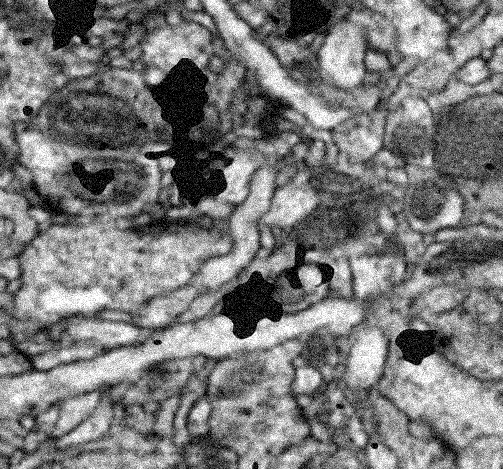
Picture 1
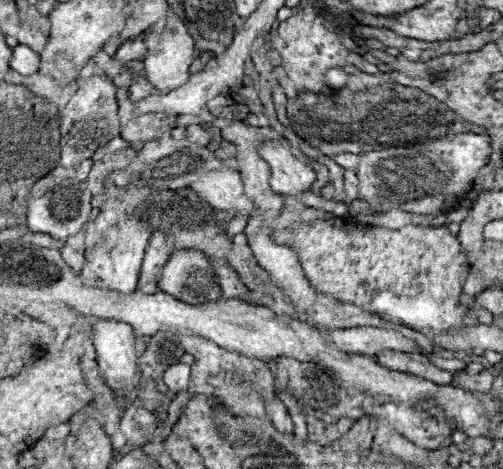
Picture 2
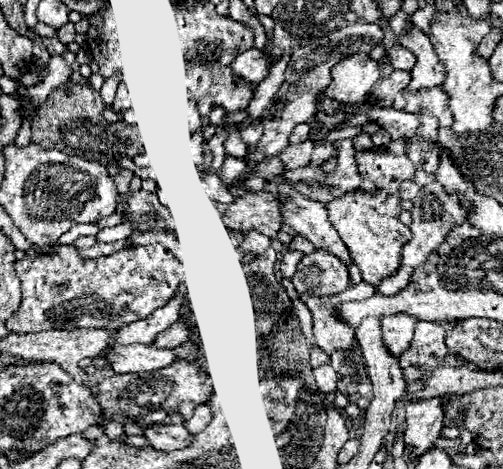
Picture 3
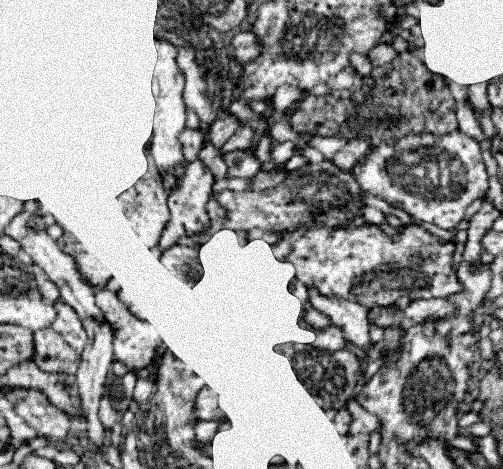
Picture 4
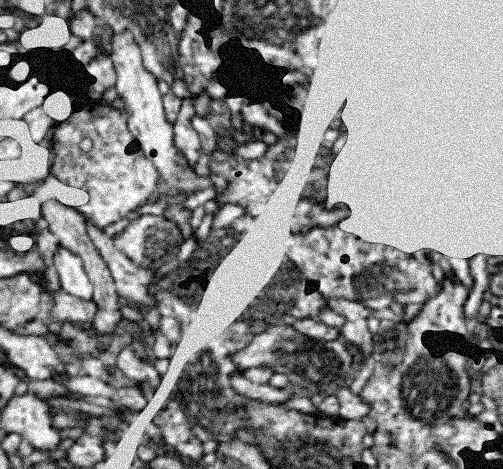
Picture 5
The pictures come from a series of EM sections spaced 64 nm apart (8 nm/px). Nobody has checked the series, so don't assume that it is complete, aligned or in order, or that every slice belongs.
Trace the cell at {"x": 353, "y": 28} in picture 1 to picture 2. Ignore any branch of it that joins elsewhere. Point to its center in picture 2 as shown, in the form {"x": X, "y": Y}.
{"x": 172, "y": 51}

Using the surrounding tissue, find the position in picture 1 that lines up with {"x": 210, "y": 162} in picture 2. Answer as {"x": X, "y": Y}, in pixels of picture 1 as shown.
{"x": 302, "y": 181}

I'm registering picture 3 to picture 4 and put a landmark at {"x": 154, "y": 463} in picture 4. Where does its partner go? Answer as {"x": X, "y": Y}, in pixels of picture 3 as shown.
{"x": 305, "y": 448}

